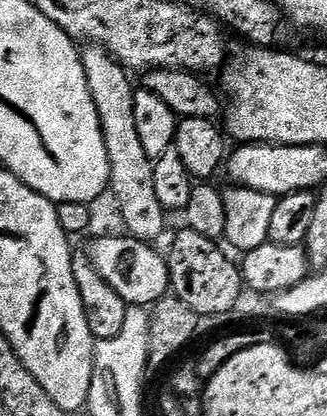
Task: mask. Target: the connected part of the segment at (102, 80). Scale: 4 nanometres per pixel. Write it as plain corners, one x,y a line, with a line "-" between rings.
86,45
81,54
88,91
92,91
92,103
96,103
96,115
100,115
100,127
104,131
104,147
108,147
109,192
114,193
118,213
126,224
125,232
140,241
157,242
157,237
166,229
168,213
162,208
160,200
156,199
154,161
144,151
140,134
136,132
136,85
130,82
131,74
106,49

